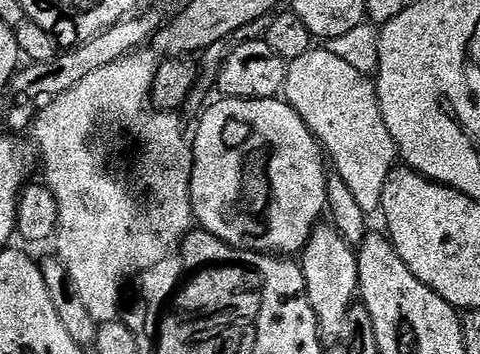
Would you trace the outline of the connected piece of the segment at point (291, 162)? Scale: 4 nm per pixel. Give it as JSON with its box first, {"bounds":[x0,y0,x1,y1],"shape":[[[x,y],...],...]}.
{"bounds":[190,97,328,257],"shape":[[[222,97],[218,101],[219,103],[212,104],[210,108],[207,106],[201,112],[203,115],[202,120],[198,123],[198,132],[195,133],[194,139],[192,138],[194,164],[192,165],[192,177],[190,178],[190,204],[194,210],[197,226],[203,231],[212,233],[229,247],[235,247],[241,251],[260,251],[279,257],[297,256],[305,249],[306,240],[310,238],[312,228],[321,220],[318,218],[327,214],[326,182],[328,178],[328,163],[324,158],[322,144],[314,138],[314,133],[311,131],[310,126],[298,116],[297,111],[281,98],[227,99]]]}

